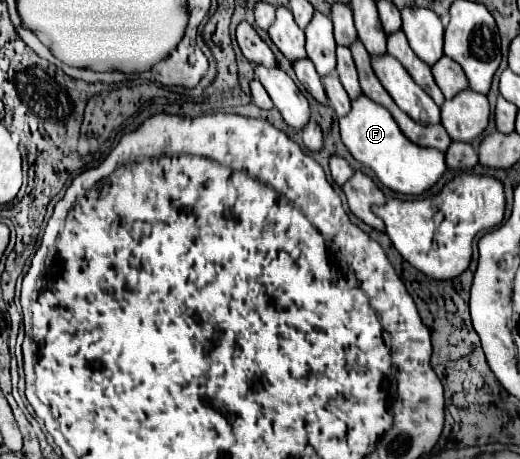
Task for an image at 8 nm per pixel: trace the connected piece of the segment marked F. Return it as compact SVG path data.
M363 93L351 101L351 113L339 119L339 131L341 141L349 153L369 167L391 191L403 195L421 195L437 183L447 167L443 153L437 153L437 149L421 149L421 145L413 145L413 141L409 141L401 129L397 129L391 113L381 109L381 105L375 105L375 101L369 101L369 97Z

